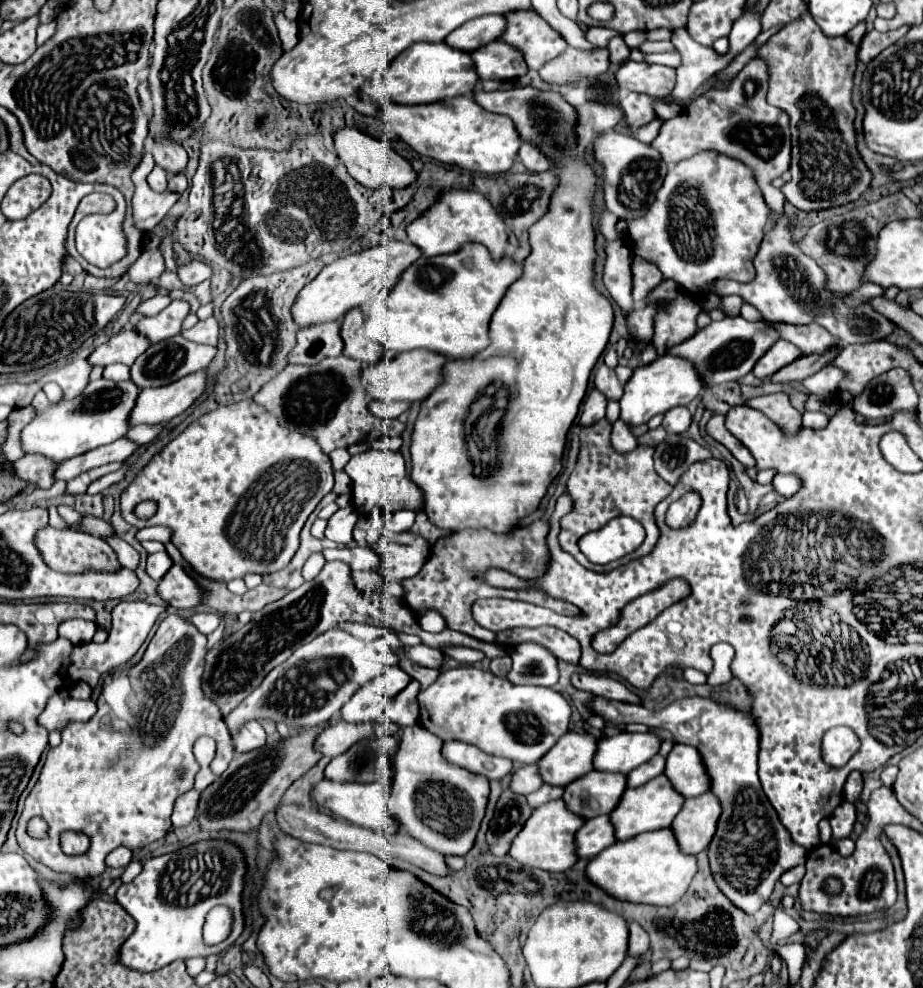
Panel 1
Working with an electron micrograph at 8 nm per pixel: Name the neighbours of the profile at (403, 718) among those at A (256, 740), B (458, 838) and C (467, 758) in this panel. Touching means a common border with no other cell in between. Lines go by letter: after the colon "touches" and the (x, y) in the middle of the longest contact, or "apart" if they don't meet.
A: apart
B: touches (409, 725)
C: apart

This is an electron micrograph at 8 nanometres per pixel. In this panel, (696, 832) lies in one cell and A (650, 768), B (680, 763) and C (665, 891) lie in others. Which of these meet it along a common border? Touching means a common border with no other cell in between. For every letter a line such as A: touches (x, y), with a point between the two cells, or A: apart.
A: apart
B: touches (698, 795)
C: touches (680, 845)

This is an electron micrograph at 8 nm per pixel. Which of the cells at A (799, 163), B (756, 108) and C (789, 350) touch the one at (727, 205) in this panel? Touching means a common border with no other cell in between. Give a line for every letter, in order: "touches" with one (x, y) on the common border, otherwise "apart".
A: apart
B: touches (731, 158)
C: apart

